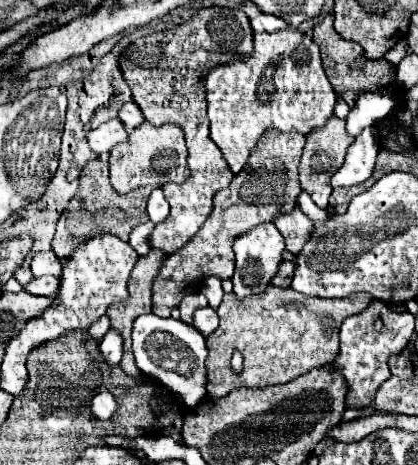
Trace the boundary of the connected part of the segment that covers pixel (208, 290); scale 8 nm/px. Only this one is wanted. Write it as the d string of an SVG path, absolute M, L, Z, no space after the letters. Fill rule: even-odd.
M209 276L209 278L205 280L201 292L207 296L211 308L219 308L221 300L223 300L223 288L221 288L221 280L219 280L217 276Z

